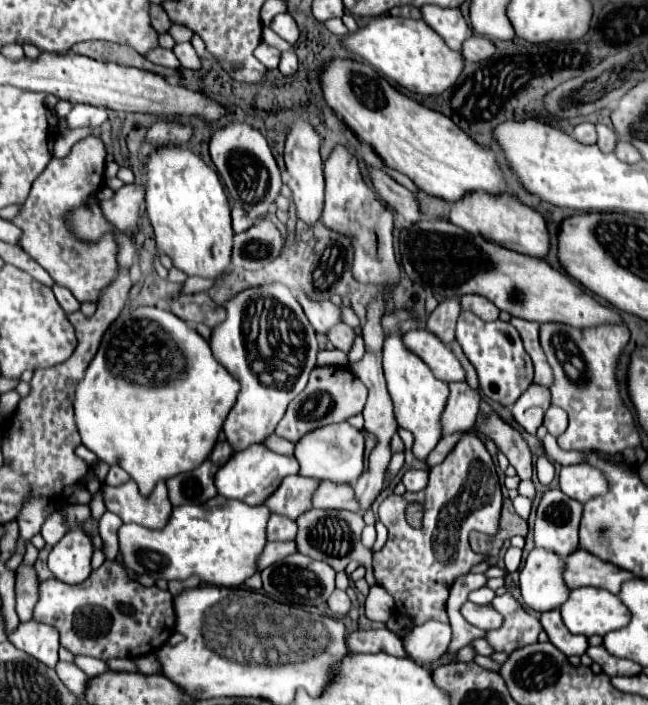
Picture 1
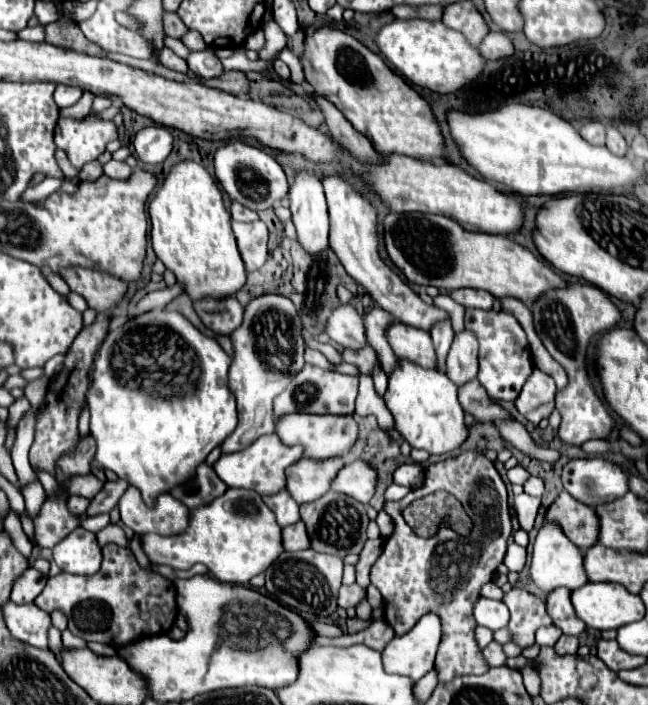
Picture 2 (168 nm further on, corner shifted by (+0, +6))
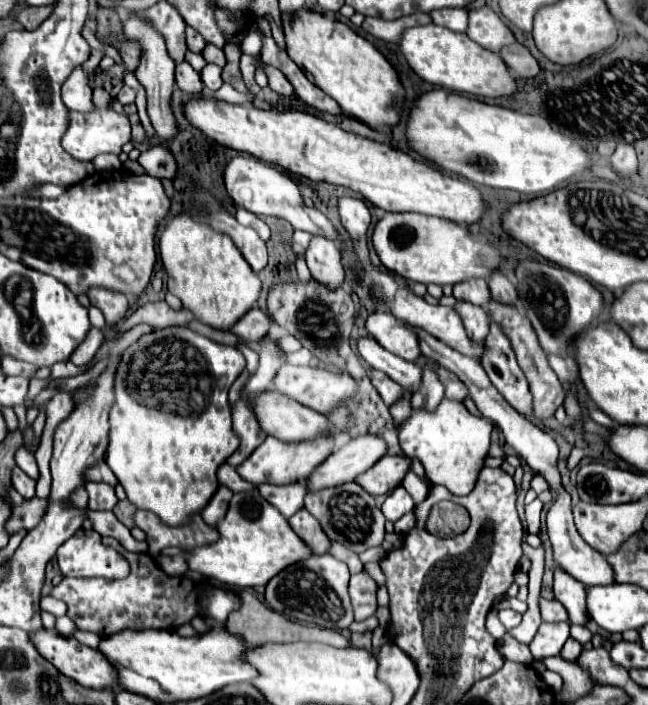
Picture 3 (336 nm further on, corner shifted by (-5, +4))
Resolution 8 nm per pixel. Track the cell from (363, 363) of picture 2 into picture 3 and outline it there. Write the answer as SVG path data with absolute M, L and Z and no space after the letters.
M371 369L369 377L371 377L371 383L379 391L379 395L381 395L381 399L383 399L383 403L387 407L391 407L393 403L397 403L403 397L403 387L397 385L397 383L393 383L393 379L389 379L387 375L383 375L381 371Z

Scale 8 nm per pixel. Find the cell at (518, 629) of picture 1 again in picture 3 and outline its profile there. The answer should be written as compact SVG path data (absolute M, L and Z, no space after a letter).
M539 599L539 607L541 607L541 619L543 621L549 621L549 623L557 623L557 621L567 621L569 615L567 615L567 609L557 601L547 601L547 599Z

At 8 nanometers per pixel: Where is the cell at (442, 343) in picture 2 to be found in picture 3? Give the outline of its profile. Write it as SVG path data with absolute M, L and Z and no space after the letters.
M431 361L431 365L423 365L423 387L421 391L417 391L411 397L411 407L415 409L427 409L427 411L435 411L437 405L443 399L443 385L439 383L433 365L437 365L435 361Z

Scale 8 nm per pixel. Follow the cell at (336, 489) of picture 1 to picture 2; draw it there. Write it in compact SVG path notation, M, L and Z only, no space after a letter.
M352 461L344 465L330 487L330 491L344 493L364 505L372 499L374 489L376 489L376 471L370 469L364 461Z

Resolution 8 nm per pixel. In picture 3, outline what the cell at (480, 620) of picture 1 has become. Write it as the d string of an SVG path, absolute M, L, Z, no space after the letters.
M501 609L501 611L499 611L499 619L501 619L501 623L503 623L507 629L517 627L517 625L521 623L521 615L519 615L517 611L511 611L511 609Z

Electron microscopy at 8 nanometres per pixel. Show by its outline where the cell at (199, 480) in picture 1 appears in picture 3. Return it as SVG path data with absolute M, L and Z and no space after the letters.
M221 485L221 487L217 489L217 493L213 495L213 499L207 503L207 507L201 511L203 521L205 521L207 525L215 527L215 525L217 525L217 523L219 523L219 521L225 517L231 497L233 497L233 491Z

